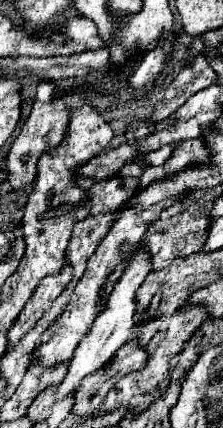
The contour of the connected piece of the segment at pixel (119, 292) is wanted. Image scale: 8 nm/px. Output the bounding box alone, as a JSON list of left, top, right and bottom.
[56,251,152,399]

